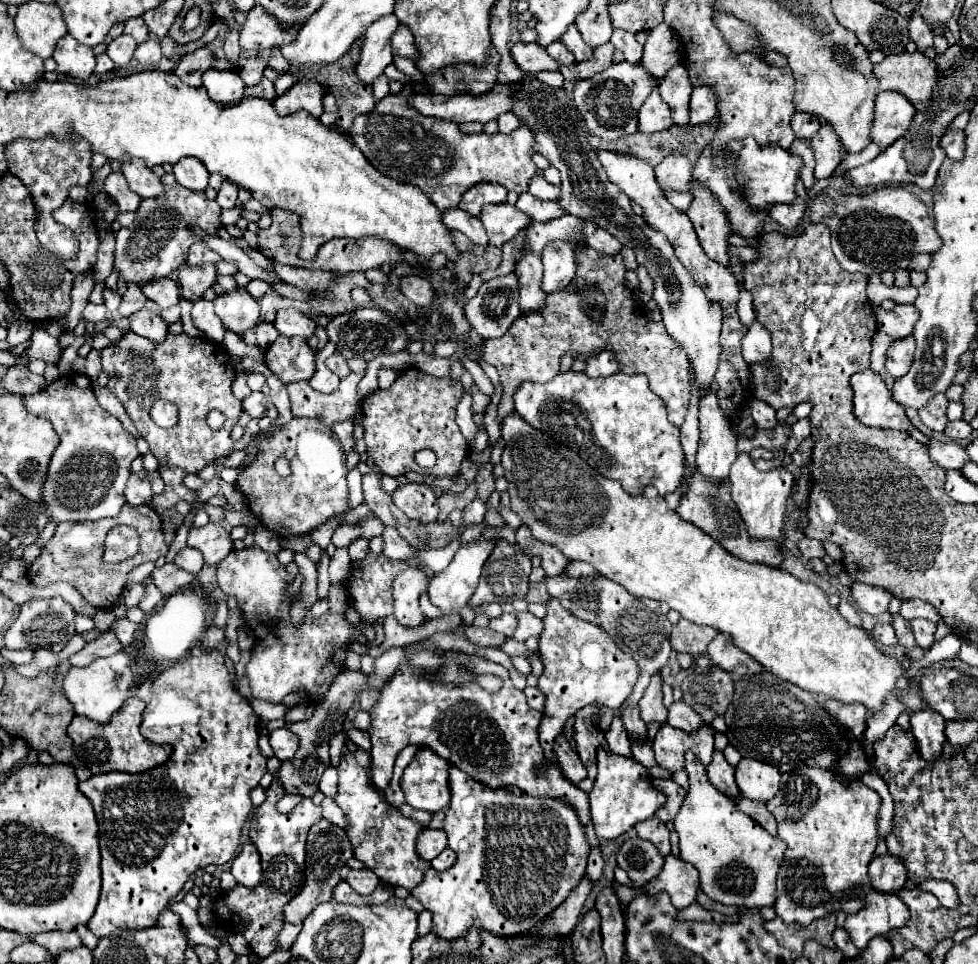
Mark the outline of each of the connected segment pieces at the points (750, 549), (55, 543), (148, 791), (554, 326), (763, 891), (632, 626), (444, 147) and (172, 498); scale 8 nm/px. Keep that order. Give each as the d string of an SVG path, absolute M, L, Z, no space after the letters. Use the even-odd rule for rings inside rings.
M693 468L691 474L685 474L685 480L681 486L685 488L681 500L679 500L679 506L677 506L677 514L699 526L705 534L709 534L713 540L717 540L727 552L731 552L733 556L737 558L743 558L747 562L761 562L761 564L771 564L771 566L779 566L781 564L781 548L771 542L771 540L765 540L765 542L759 542L759 540L751 540L747 530L745 530L745 524L737 512L737 506L735 502L731 500L731 482L723 482L723 484L707 484L707 480L703 480L703 476L699 476L699 470Z
M123 516L103 518L103 520L95 520L95 522L75 522L75 524L63 522L63 524L57 524L57 530L55 530L53 538L47 542L47 546L41 550L41 554L31 564L29 580L35 586L47 586L47 584L61 582L61 580L69 582L75 590L79 590L83 594L83 598L93 608L111 610L115 606L115 602L119 600L119 596L125 588L127 576L133 568L133 562L105 564L101 560L105 534L117 524L123 524Z
M215 650L215 652L205 652L201 656L185 656L183 660L175 662L173 666L169 666L167 670L163 670L157 680L153 682L153 696L151 696L151 702L147 704L145 712L143 712L143 722L141 722L141 734L149 740L149 742L159 742L159 744L169 744L173 748L173 754L169 756L169 760L165 764L161 764L159 768L153 768L153 770L147 770L143 774L123 774L123 772L105 772L105 774L99 774L99 776L91 776L89 780L81 782L79 784L79 790L91 800L93 808L95 808L95 814L97 814L97 822L99 822L99 840L101 840L101 876L103 876L103 886L101 886L101 900L97 904L97 910L95 914L91 916L91 920L87 922L89 930L97 936L97 938L103 938L103 936L109 936L109 934L115 934L115 932L121 932L121 930L143 930L143 928L149 928L155 924L159 912L183 890L183 884L187 882L187 876L193 874L195 870L199 868L205 868L209 864L215 864L215 866L223 866L227 864L237 846L239 846L239 838L241 838L241 830L243 830L243 824L247 822L251 810L253 810L253 804L251 804L251 796L249 792L259 784L261 776L265 774L265 762L267 758L263 756L263 752L259 750L259 730L257 730L257 724L259 724L259 718L255 716L249 700L245 700L233 686L233 680L229 676L229 670L225 668L223 664L223 656ZM207 720L209 724L205 724L207 728L199 730L199 722Z
M589 246L575 252L579 268L571 284L547 296L547 304L539 312L525 312L511 324L507 336L487 340L483 360L497 368L501 376L503 396L499 402L499 422L513 412L513 392L521 382L547 382L559 372L559 358L567 352L589 354L593 350L613 350L625 374L645 374L651 390L659 394L669 410L669 422L681 426L689 410L691 382L687 354L669 338L663 322L651 322L635 310L633 292L625 286L625 266L619 254L603 256Z
M687 752L685 770L689 774L689 792L687 792L687 798L683 800L679 814L673 820L675 830L679 834L679 840L681 840L679 842L679 850L681 850L679 858L683 858L685 862L691 862L699 870L701 890L711 900L717 900L717 902L727 904L727 906L745 906L745 908L773 906L775 898L777 898L775 878L777 878L777 870L779 870L779 864L781 864L783 852L785 852L783 840L779 840L777 836L771 836L769 832L765 832L765 828L759 828L759 824L755 824L755 820L751 820L751 816L747 816L745 812L739 812L737 802L741 800L741 794L739 796L727 796L725 792L719 792L719 788L715 788L709 782L707 770L703 768L703 764L699 764L695 754ZM739 858L747 858L747 860L751 860L751 864L747 866Z
M553 576L553 578L547 578L545 584L547 584L549 596L557 598L563 604L563 608L567 608L573 616L579 616L585 622L601 626L605 632L609 632L615 638L615 642L619 644L623 652L627 652L629 656L637 660L641 668L641 676L631 696L623 702L625 706L637 704L650 683L651 668L663 668L671 652L671 644L669 644L671 622L659 610L659 602L651 598L631 596L623 586L603 576L595 576L587 580L569 578L569 576Z
M403 86L399 94L377 100L375 108L357 116L349 136L365 158L383 174L419 186L425 196L443 212L459 204L459 198L479 182L497 182L517 194L527 192L527 184L535 174L531 156L535 154L535 134L527 126L519 126L511 134L463 134L457 122L439 120L415 112L407 104L415 96L411 86Z
M125 332L119 342L101 350L101 366L109 376L107 388L115 392L129 418L147 440L151 454L159 460L159 474L165 482L165 490L153 496L149 506L161 514L163 510L173 508L179 500L195 502L197 492L189 490L183 484L183 478L187 474L199 474L199 470L207 464L225 458L233 450L229 428L211 430L205 424L207 412L217 408L227 416L227 420L239 420L241 414L241 400L231 394L235 366L225 346L207 338L191 338L185 334L167 334L161 344L155 344L147 338L135 336L133 332ZM157 398L177 404L181 412L177 426L165 430L151 420L149 408Z

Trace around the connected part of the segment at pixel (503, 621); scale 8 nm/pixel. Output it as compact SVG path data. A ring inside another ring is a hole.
M503 612L499 618L491 618L489 620L489 628L497 630L497 632L501 632L505 636L513 636L513 632L517 628L517 618L515 618L515 614Z

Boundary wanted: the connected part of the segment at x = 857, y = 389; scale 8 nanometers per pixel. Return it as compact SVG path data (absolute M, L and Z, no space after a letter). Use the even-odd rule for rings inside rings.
M871 370L857 372L851 376L851 388L853 388L853 414L861 424L903 430L921 444L929 442L929 438L909 422L905 408L893 402L891 392L887 390L879 374Z

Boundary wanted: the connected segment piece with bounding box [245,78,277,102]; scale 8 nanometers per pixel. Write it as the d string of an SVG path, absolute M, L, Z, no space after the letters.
M263 78L257 86L251 86L251 88L245 88L245 96L259 96L259 98L265 98L269 102L273 102L277 98L275 94L275 86L271 80Z

